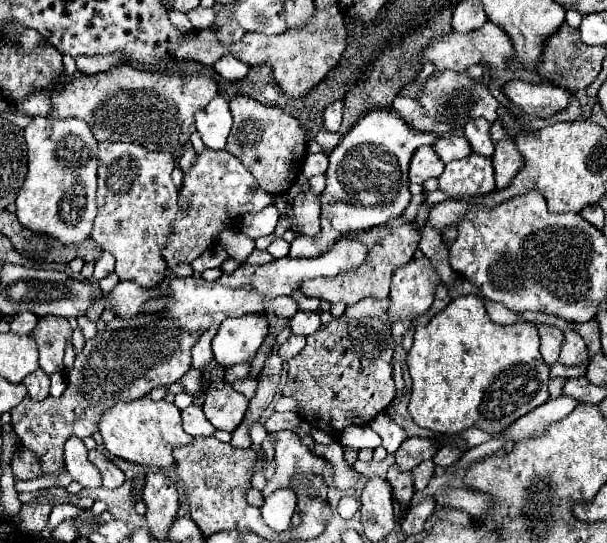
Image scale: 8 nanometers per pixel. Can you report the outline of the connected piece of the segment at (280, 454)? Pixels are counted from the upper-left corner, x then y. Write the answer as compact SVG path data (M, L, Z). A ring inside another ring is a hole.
M281 430L271 434L273 438L273 450L275 450L275 474L269 480L269 484L263 488L263 496L269 496L271 492L279 488L291 488L291 478L295 478L299 472L313 472L317 476L325 470L325 460L315 456L299 438L297 432Z

